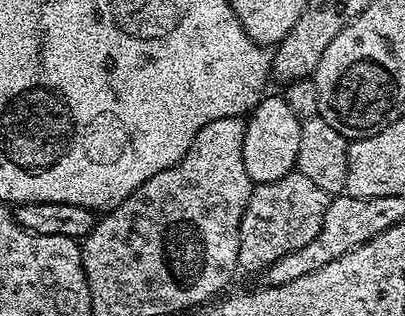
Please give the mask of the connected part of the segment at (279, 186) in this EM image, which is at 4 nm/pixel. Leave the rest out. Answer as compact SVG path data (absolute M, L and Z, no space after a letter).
M297 170L284 178L276 178L276 182L254 184L240 222L239 269L243 273L261 274L272 262L284 258L284 254L292 254L292 250L300 250L300 246L312 242L312 238L320 234L331 199L331 193L320 190L320 186L315 186Z

